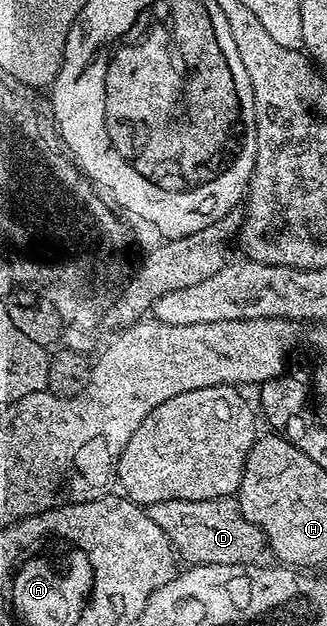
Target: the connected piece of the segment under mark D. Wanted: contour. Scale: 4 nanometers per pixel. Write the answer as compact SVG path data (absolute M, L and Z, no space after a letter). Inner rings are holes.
M235 498L211 499L210 501L158 501L147 504L150 521L166 533L177 556L185 564L209 563L226 569L240 569L245 563L255 563L266 551L262 529L254 525L240 508Z

